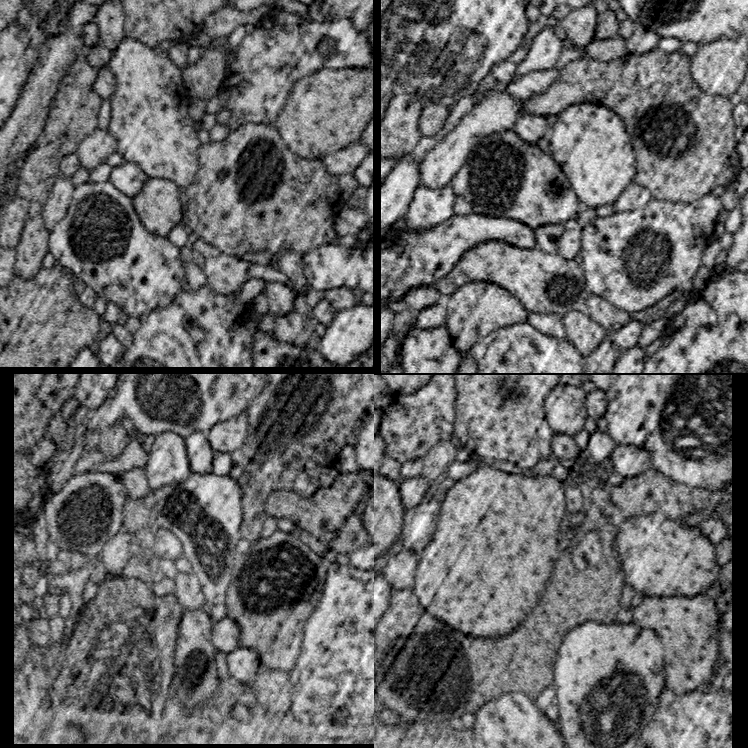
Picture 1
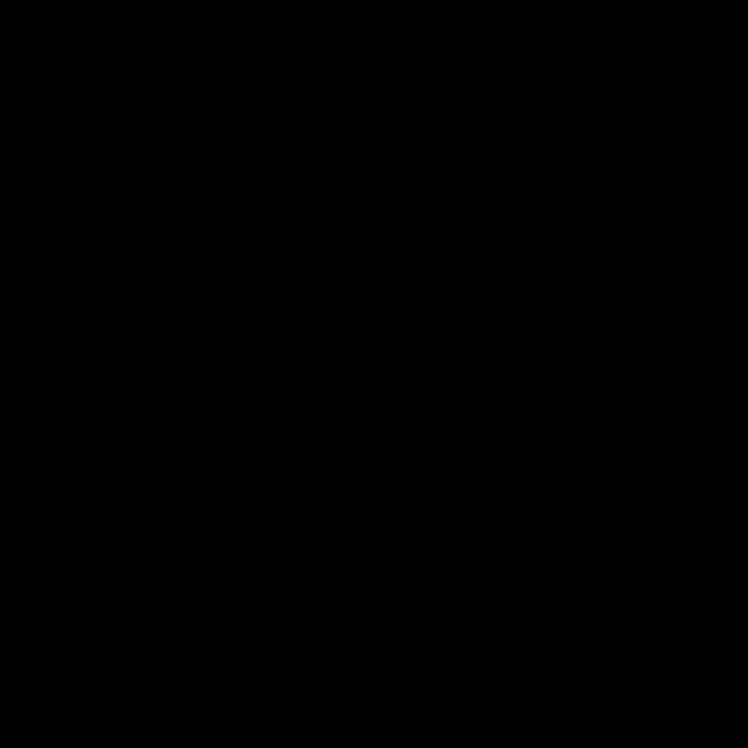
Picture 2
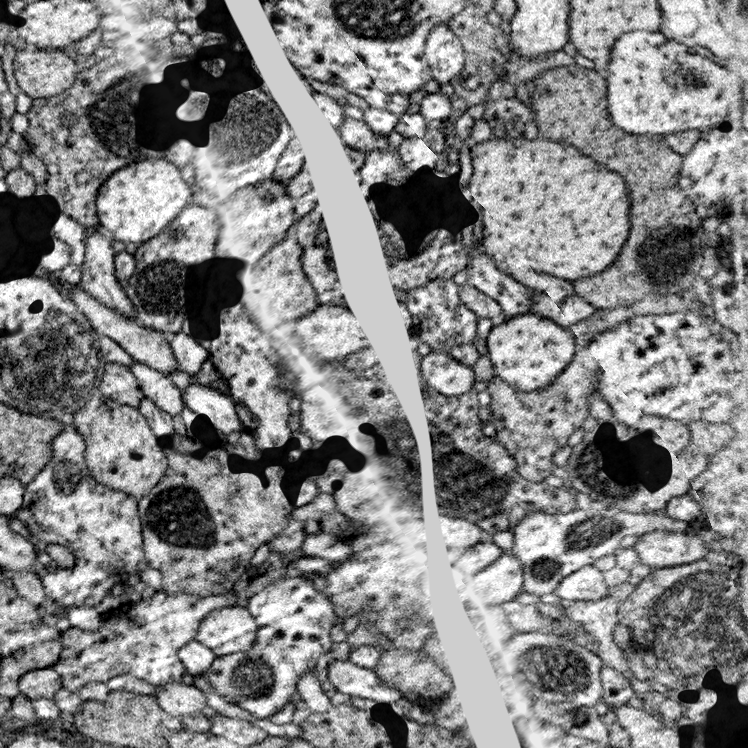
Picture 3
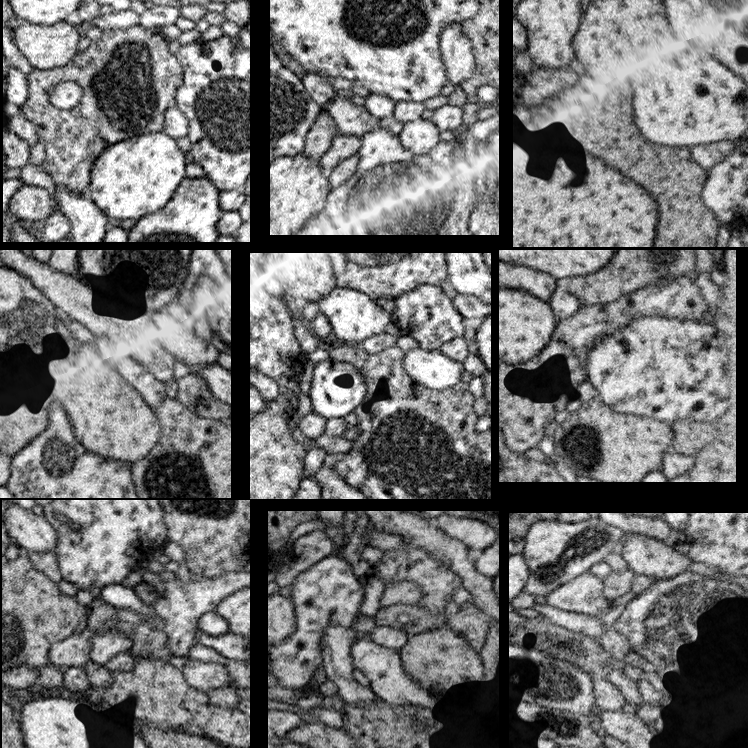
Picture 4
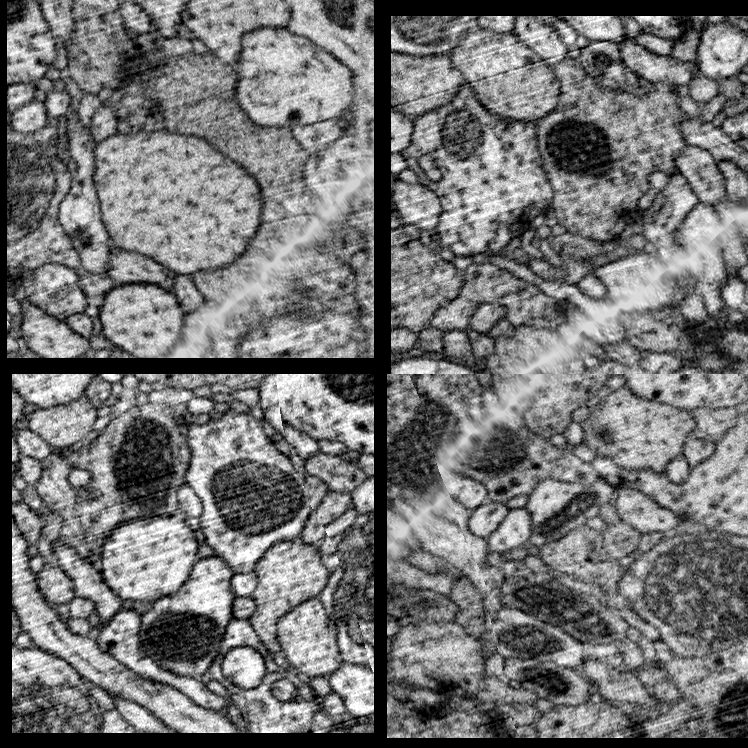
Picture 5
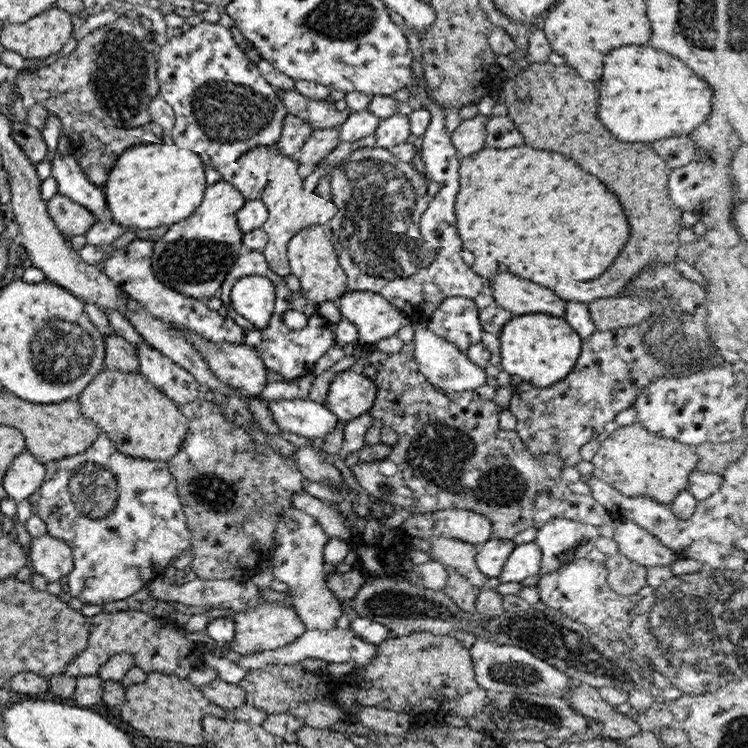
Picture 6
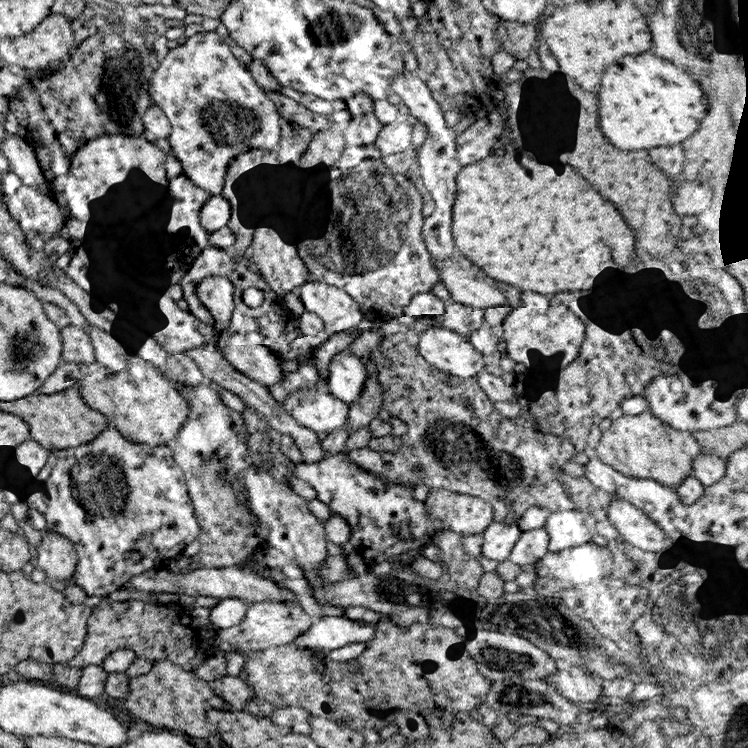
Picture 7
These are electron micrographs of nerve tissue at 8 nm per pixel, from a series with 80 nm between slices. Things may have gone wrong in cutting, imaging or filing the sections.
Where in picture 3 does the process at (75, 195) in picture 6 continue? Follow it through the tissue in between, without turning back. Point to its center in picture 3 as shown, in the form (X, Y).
(97, 275)

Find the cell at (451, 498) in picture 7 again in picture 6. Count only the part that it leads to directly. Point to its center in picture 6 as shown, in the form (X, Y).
(464, 526)

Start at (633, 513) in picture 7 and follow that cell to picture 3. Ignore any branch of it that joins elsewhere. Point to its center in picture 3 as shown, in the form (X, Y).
(657, 548)

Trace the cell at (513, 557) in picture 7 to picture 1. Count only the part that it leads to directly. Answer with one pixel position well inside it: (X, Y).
(166, 461)

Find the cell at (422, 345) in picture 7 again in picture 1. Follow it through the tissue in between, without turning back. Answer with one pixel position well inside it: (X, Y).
(371, 447)

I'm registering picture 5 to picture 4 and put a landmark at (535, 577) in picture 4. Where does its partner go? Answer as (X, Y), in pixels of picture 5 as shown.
(534, 537)

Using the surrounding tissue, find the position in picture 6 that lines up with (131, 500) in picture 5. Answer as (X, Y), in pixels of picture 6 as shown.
(104, 115)

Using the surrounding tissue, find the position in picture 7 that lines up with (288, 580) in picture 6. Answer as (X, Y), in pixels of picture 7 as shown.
(290, 569)

